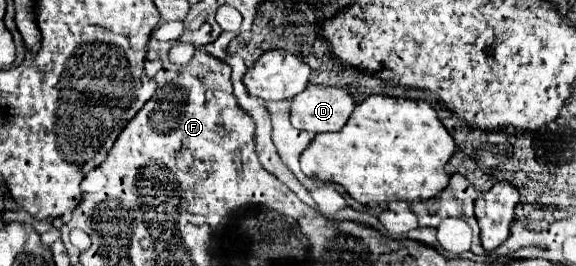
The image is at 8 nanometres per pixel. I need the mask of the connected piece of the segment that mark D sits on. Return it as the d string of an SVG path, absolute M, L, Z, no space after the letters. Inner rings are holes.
M307 86L293 98L291 124L309 134L337 132L345 126L355 100L343 88L333 86Z

